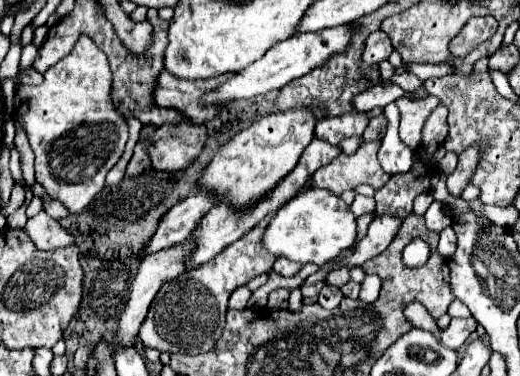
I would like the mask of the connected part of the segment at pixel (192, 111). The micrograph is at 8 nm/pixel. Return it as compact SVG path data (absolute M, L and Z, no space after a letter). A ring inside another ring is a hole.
M169 71L159 75L159 85L155 89L155 103L159 107L175 107L193 123L201 125L219 115L225 107L199 107L199 99L207 91L215 91L215 87L223 85L223 77L213 79L175 79Z

